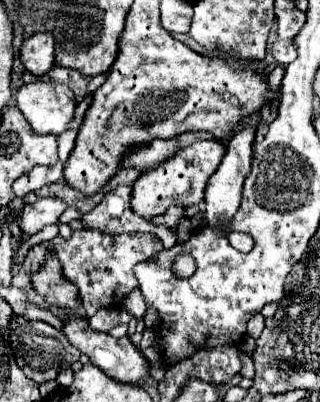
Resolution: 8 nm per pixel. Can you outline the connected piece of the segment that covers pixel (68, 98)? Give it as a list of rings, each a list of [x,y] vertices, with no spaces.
[[[31,82],[17,92],[17,106],[37,134],[63,134],[75,116],[75,96],[65,84]]]

